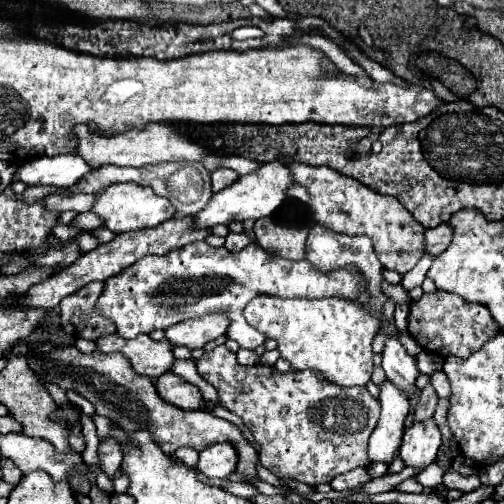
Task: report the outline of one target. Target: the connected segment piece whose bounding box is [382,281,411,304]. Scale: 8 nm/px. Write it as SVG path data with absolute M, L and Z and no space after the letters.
M384 281L382 283L382 291L387 297L393 299L395 304L411 300L408 291L401 284L391 285Z

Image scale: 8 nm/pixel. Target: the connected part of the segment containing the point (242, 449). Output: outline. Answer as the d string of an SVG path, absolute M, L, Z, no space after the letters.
M56 348L52 352L46 352L44 356L36 354L28 358L28 364L32 366L32 370L42 370L46 380L58 384L62 390L72 388L80 392L84 398L88 398L94 404L98 414L118 422L126 432L132 432L138 428L150 430L152 440L156 440L156 444L168 454L172 454L178 446L192 446L200 450L202 442L204 446L208 442L220 442L220 444L230 442L238 450L236 472L242 474L248 484L258 478L258 472L256 472L258 452L238 426L234 426L232 422L224 418L216 418L214 414L204 410L180 410L164 402L158 396L152 380L136 374L132 364L124 356L102 354L102 352L82 354L76 348Z

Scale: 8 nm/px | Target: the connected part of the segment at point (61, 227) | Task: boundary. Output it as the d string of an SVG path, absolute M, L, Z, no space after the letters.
M57 224L53 228L53 233L56 237L61 239L62 241L67 241L69 239L74 238L77 234L81 233L82 231L71 224Z

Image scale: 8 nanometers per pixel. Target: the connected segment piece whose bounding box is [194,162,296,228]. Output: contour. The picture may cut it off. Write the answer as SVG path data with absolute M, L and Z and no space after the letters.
M282 162L262 164L256 172L240 176L230 188L216 192L210 198L208 206L194 216L194 224L196 224L196 228L210 228L216 224L230 224L232 220L244 222L246 218L258 220L264 216L272 216L274 210L278 210L282 206L282 202L288 198L288 188L294 184L296 184L296 180L294 180L290 168L284 166Z

